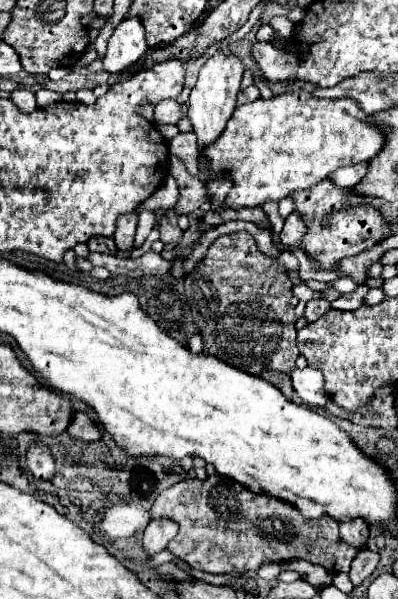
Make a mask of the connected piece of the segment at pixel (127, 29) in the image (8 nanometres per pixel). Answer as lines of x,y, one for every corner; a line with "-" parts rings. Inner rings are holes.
126,18
118,24
114,34
108,40
106,54
102,58
102,68
110,74
122,72
148,54
148,46
144,40
144,26
140,18

